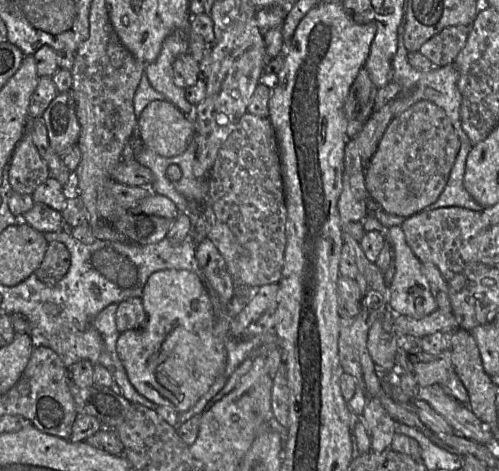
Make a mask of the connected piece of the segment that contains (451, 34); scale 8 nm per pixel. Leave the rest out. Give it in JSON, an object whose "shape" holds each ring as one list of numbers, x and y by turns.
{"shape":[[450,26,425,42,419,52,426,56,435,67,454,63,466,44,469,33,467,26]]}

